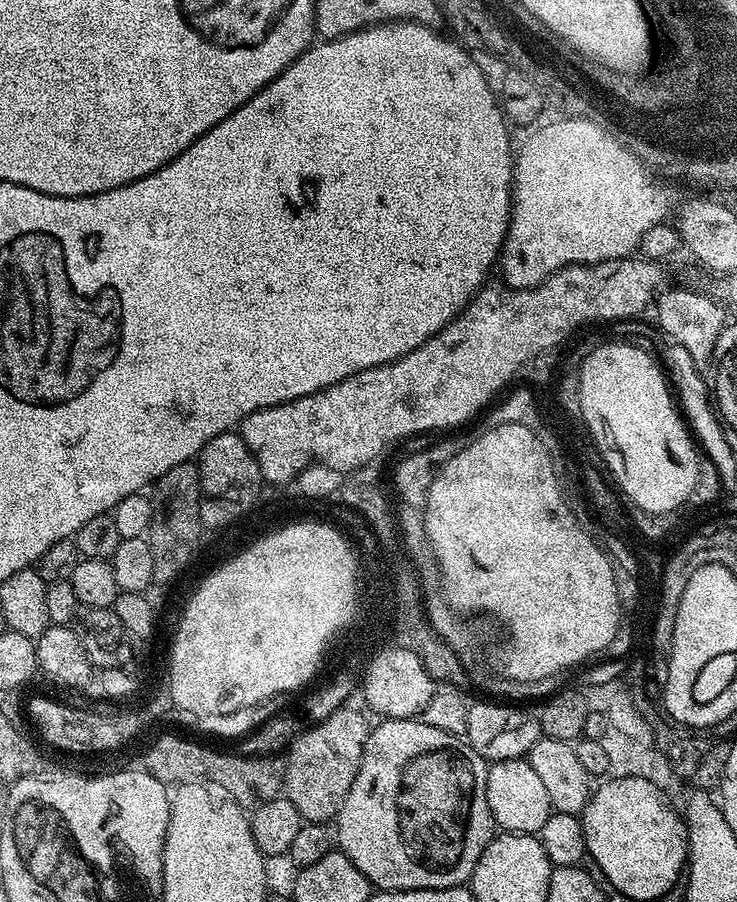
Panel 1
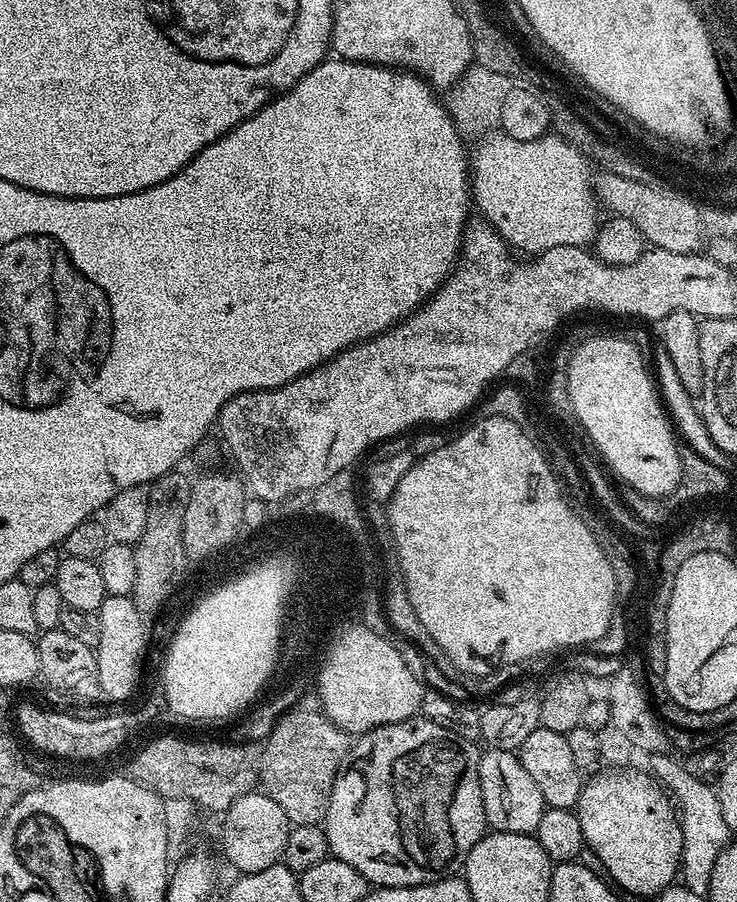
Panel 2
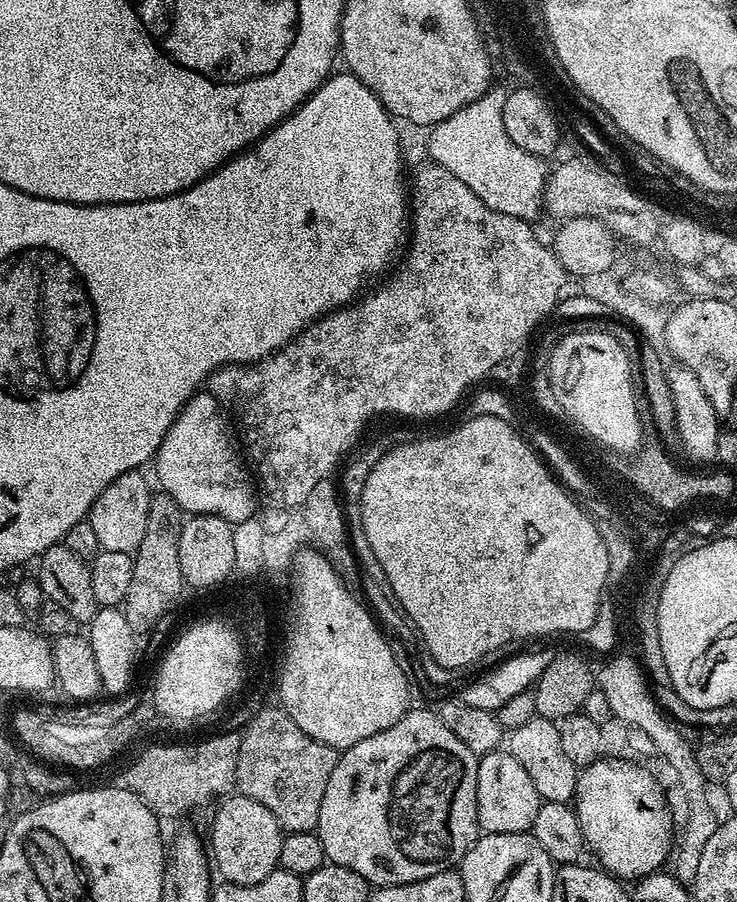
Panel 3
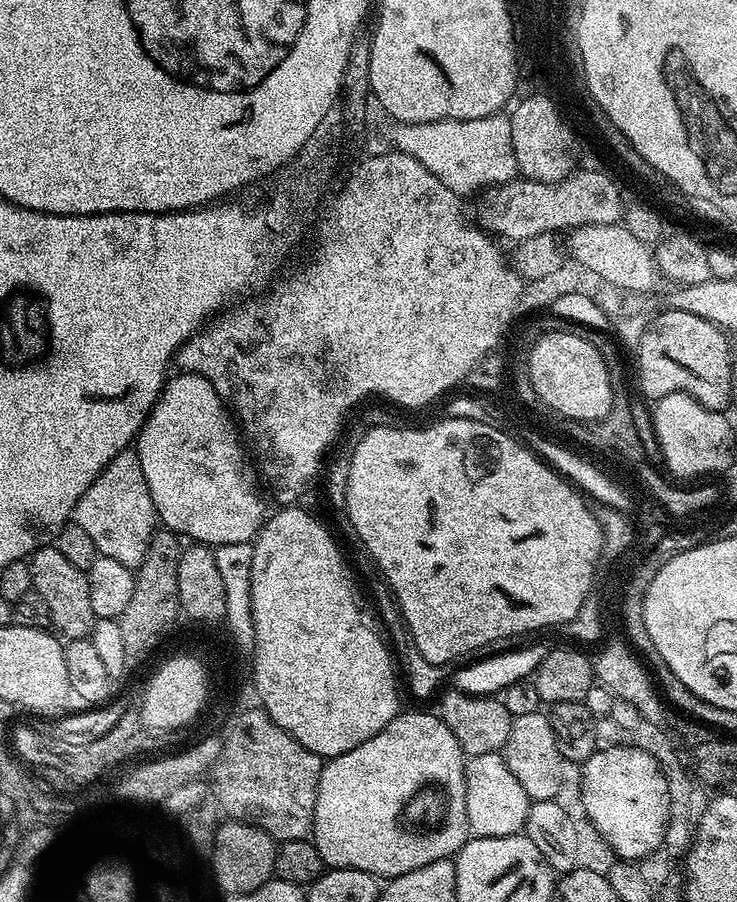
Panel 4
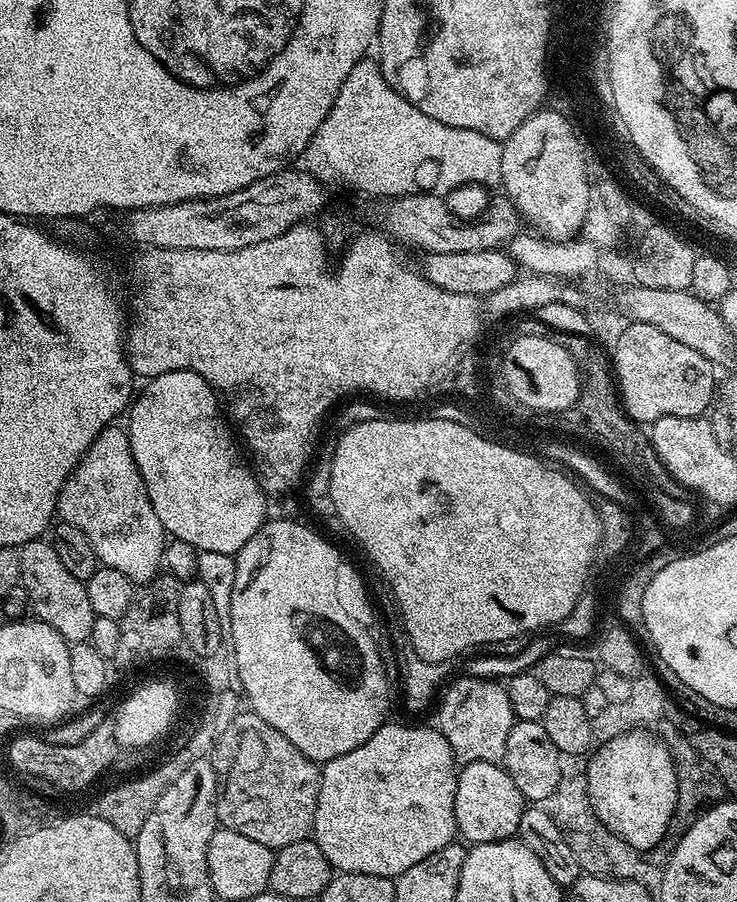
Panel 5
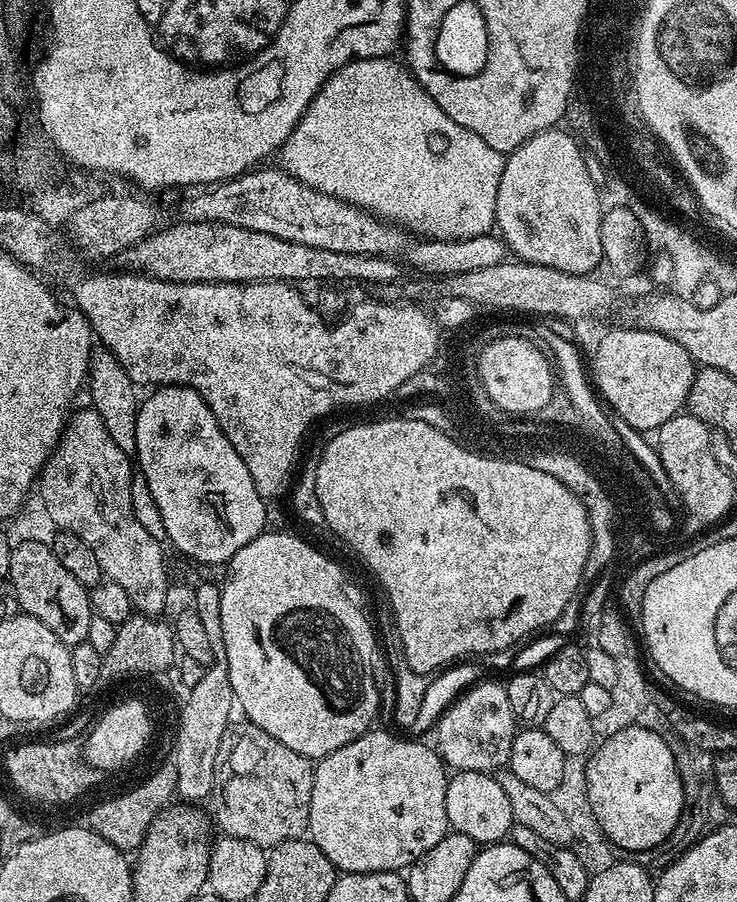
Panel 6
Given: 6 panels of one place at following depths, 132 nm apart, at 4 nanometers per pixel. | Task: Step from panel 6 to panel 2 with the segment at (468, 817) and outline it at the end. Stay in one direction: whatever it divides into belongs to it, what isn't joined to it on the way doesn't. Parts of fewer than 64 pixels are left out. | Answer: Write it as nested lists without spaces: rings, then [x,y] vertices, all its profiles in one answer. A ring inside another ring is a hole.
[[[497,748],[481,751],[478,778],[482,786],[484,818],[489,829],[514,834],[535,833],[538,822],[542,822],[546,805],[538,785],[532,781],[516,752]]]

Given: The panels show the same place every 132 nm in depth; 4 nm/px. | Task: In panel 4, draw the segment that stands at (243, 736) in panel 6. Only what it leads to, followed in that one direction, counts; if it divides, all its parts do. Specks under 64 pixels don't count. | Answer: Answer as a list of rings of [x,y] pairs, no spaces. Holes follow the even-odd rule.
[[[263,707],[238,714],[238,717],[240,724],[233,729],[232,736],[222,736],[228,747],[220,761],[220,773],[214,779],[221,809],[229,817],[256,824],[277,842],[305,839],[312,830],[314,806],[318,802],[318,782],[325,761],[318,754],[306,750],[306,746],[302,746],[302,742],[295,740],[286,730],[282,730],[282,726],[278,726],[278,722],[274,722],[274,718],[270,718]]]

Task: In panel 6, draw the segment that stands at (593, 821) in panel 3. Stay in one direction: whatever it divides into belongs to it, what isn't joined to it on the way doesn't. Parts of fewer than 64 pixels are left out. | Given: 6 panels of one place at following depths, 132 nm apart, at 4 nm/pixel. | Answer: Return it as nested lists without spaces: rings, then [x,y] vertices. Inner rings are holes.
[[[630,727],[618,730],[617,733],[610,733],[608,737],[603,739],[603,747],[597,753],[587,757],[586,765],[585,786],[588,791],[589,804],[592,807],[592,814],[597,819],[598,826],[604,832],[609,844],[620,850],[621,848],[625,848],[625,853],[628,854],[641,852],[642,850],[650,850],[654,846],[658,846],[658,842],[662,842],[675,830],[676,823],[680,821],[680,815],[684,809],[686,799],[684,796],[684,785],[680,782],[680,771],[676,769],[676,759],[663,736],[658,735],[654,730],[641,727]]]

